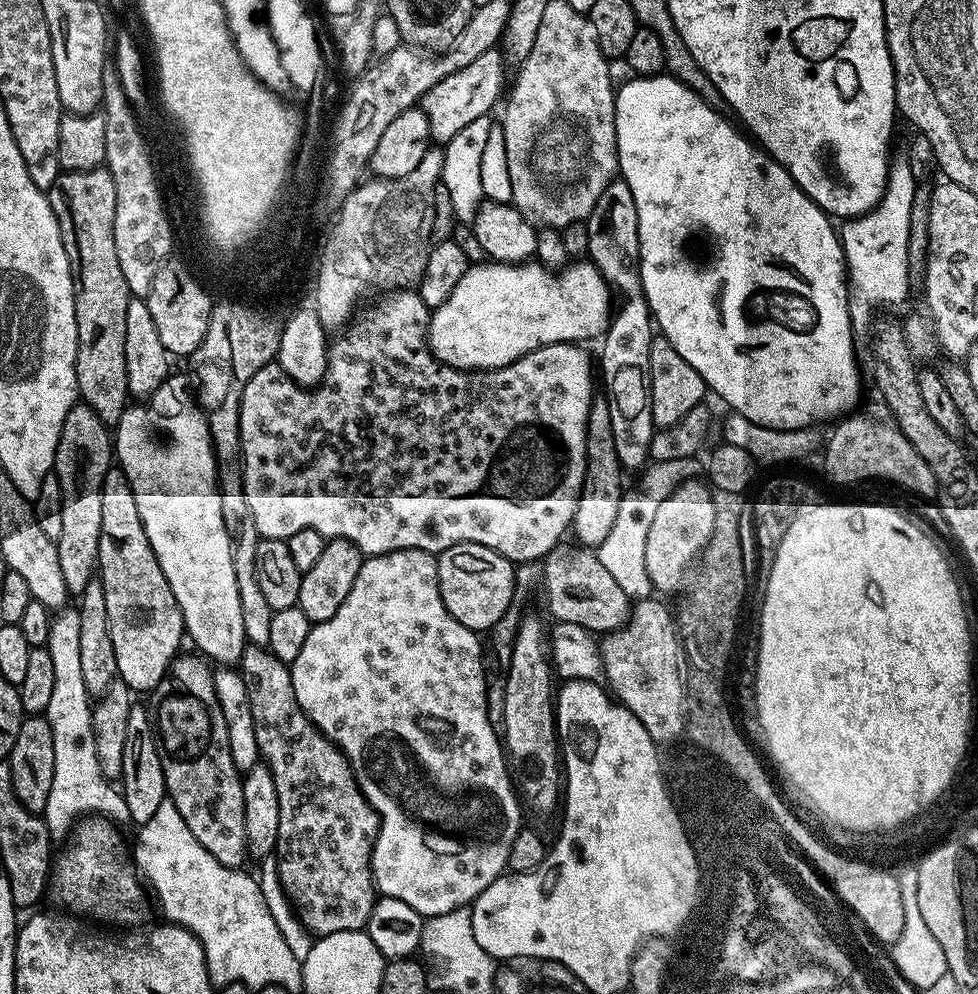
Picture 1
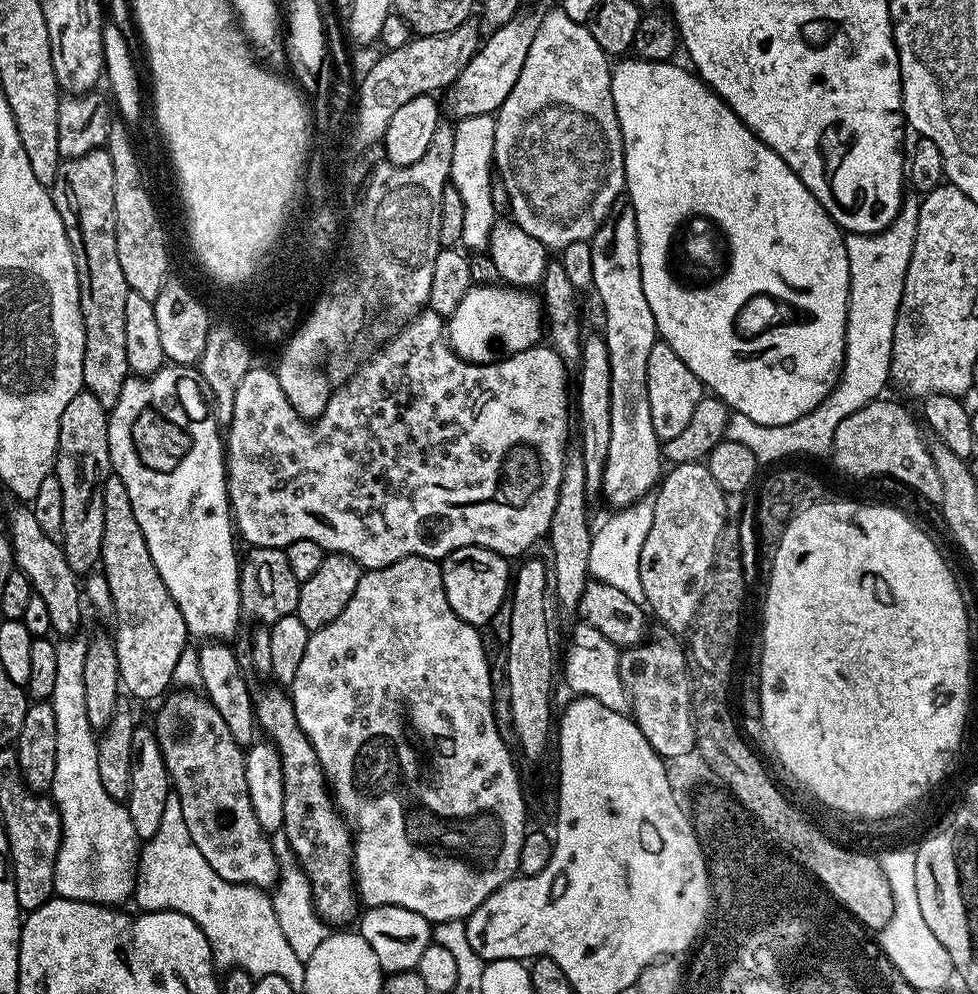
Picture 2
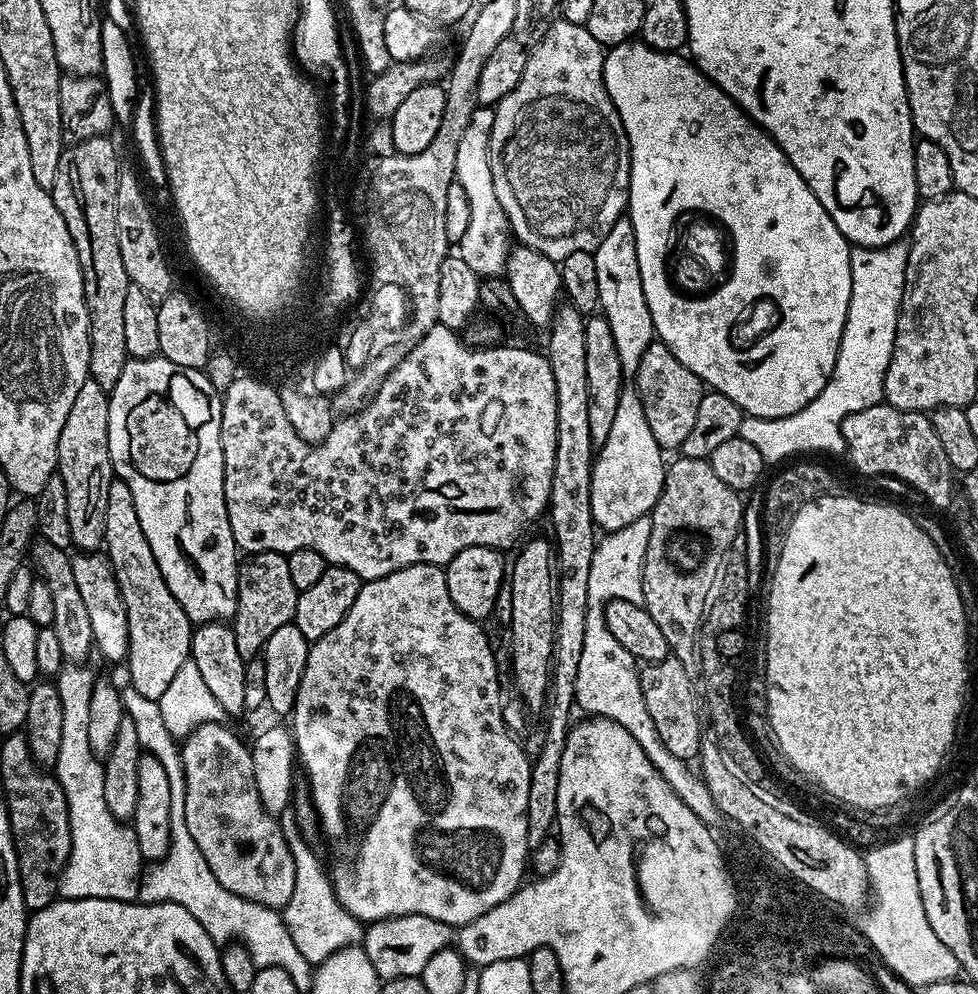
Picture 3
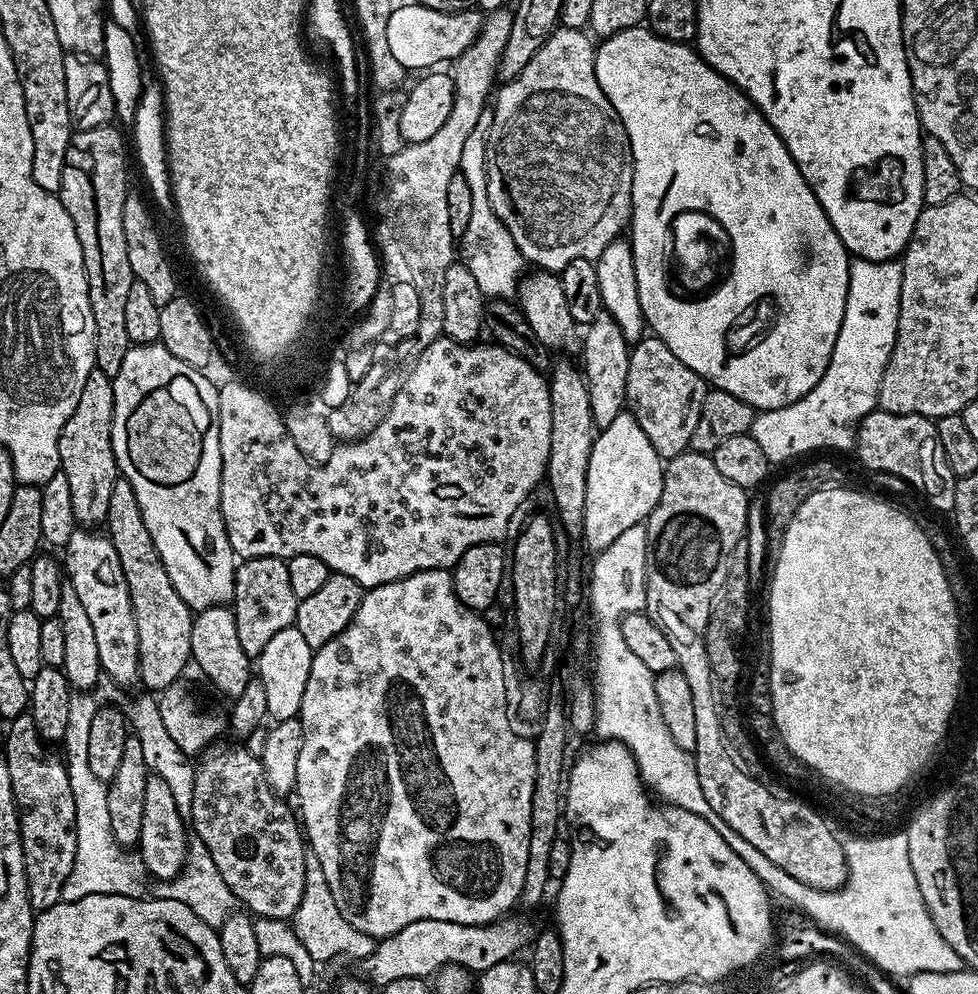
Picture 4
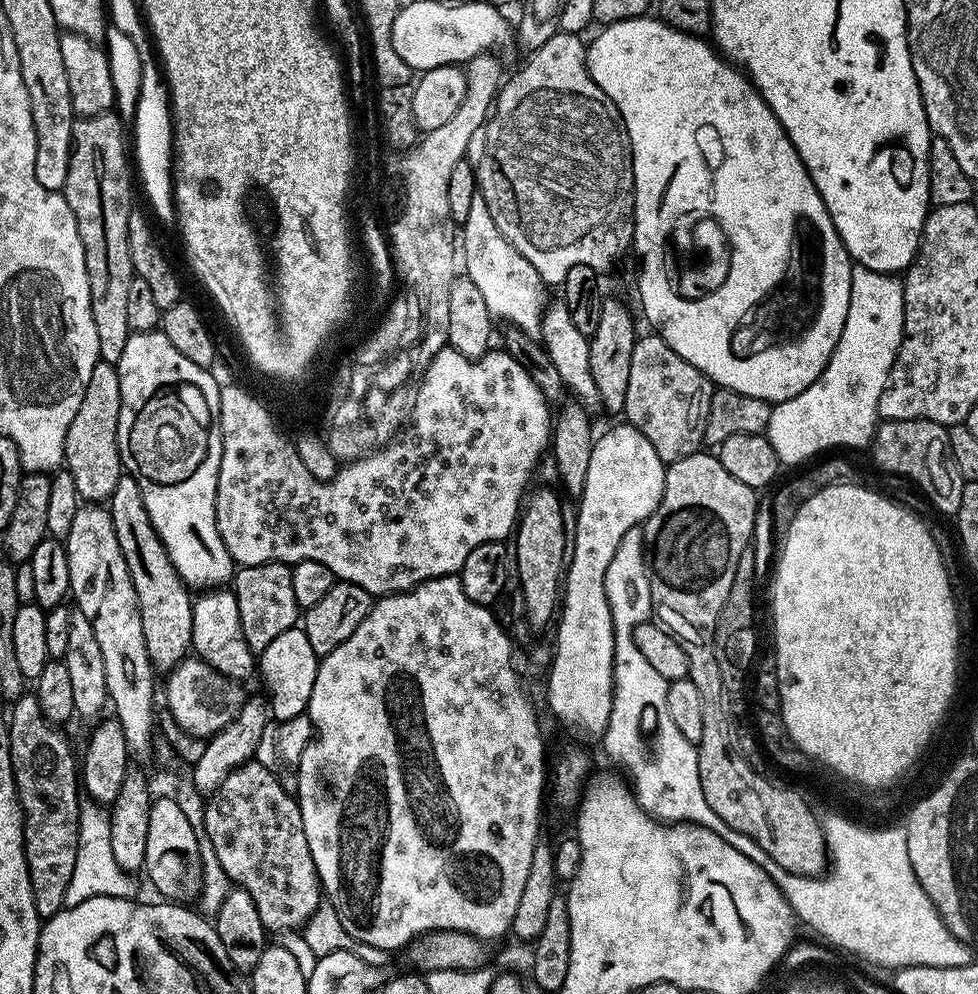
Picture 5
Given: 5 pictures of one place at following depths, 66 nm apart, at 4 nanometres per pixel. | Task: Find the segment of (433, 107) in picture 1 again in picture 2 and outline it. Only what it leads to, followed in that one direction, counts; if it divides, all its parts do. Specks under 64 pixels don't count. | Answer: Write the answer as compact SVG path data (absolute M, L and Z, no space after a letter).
M527 8L517 12L516 16L510 18L510 22L506 22L501 28L487 33L474 58L470 58L466 70L462 70L455 84L447 89L446 108L447 111L449 108L453 112L453 117L463 118L478 114L491 116L500 111L502 102L506 102L510 90L514 90L514 82L518 82L518 74L522 74L526 54L530 54L530 42L534 42L534 34L538 34L538 26L542 26L545 9Z

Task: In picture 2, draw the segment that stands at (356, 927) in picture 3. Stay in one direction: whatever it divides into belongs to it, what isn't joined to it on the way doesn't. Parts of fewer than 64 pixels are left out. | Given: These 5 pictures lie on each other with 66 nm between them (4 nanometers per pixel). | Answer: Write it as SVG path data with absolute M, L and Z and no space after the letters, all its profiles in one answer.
M281 830L273 833L269 840L280 870L271 895L278 926L281 927L286 942L293 947L294 954L300 961L306 963L316 948L329 936L330 928L316 912L315 904L312 901L312 884L309 882L308 875L300 867L300 863L297 862L297 856L290 846L289 838Z

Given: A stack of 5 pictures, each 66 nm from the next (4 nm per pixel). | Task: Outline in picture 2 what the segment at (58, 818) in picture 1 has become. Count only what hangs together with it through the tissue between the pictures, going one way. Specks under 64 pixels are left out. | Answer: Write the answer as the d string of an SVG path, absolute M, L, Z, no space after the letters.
M64 638L56 644L58 675L50 701L54 718L58 721L58 770L54 774L50 795L62 822L62 839L58 858L54 862L54 893L62 900L85 900L88 904L120 906L123 900L133 899L142 841L138 834L134 834L134 822L130 822L127 807L106 794L102 777L98 775L98 736L86 718L86 686L82 682L88 640L76 639Z

